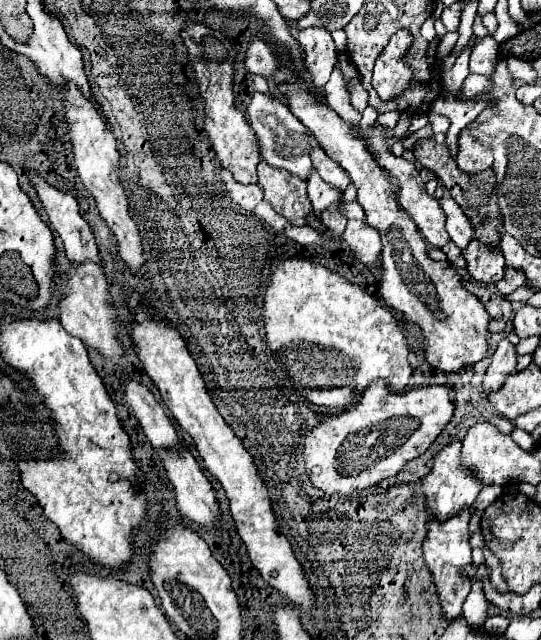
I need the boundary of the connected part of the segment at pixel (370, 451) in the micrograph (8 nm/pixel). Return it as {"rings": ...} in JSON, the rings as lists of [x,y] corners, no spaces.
{"rings":[[[372,383],[362,399],[352,407],[342,411],[340,415],[332,415],[322,419],[304,441],[302,457],[306,461],[306,475],[310,477],[312,485],[326,495],[350,495],[356,489],[366,489],[370,485],[378,485],[380,481],[394,477],[410,459],[422,455],[434,439],[440,435],[440,431],[448,425],[454,413],[454,403],[448,397],[448,389],[434,385],[434,387],[420,387],[412,389],[408,393],[392,393],[382,383]]]}

